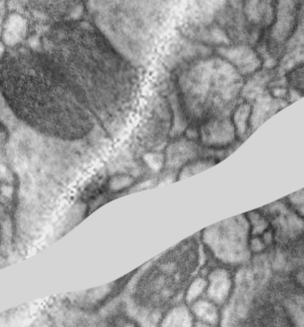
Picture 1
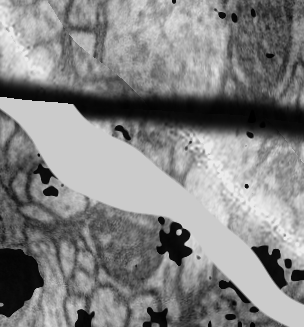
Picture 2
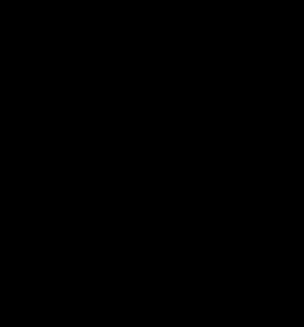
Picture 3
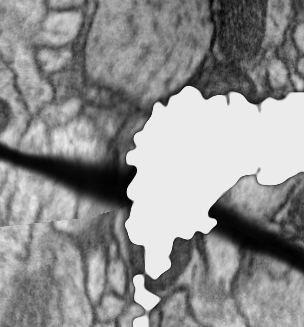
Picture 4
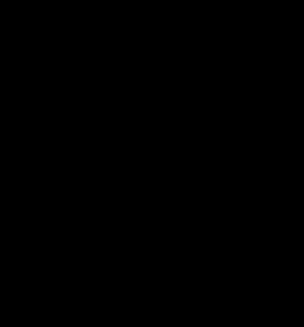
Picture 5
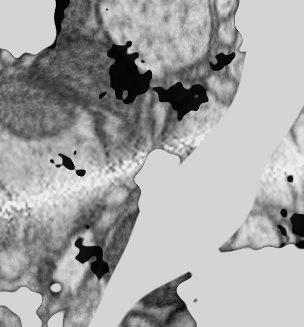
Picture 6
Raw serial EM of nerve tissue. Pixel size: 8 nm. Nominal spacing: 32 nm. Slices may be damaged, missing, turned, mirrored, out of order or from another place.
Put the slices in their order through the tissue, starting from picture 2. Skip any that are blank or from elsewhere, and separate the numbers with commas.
2, 4, 6, 1

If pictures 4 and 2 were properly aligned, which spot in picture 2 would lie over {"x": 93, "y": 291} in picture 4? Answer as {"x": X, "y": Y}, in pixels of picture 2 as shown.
{"x": 65, "y": 265}

